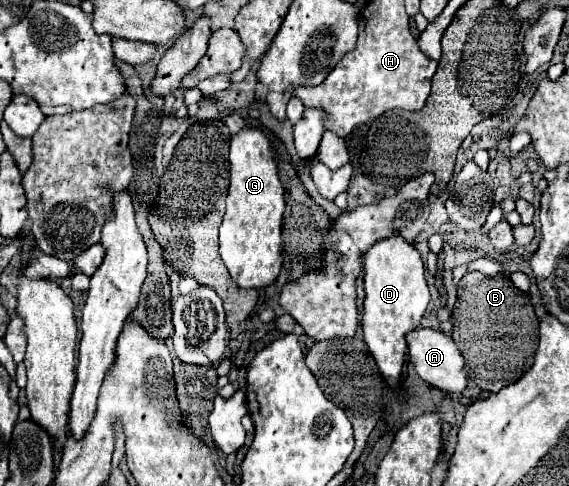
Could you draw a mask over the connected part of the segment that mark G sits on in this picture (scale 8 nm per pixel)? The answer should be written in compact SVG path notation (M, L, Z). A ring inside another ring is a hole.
M242 128L230 140L230 188L226 196L226 214L220 224L220 256L234 282L240 288L262 288L276 280L282 268L282 214L286 208L284 188L278 176L272 142L260 128Z

